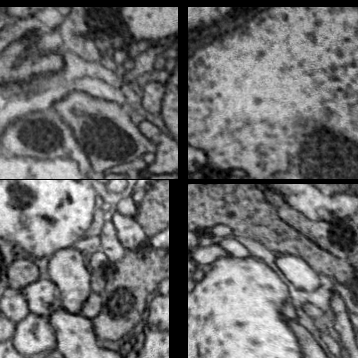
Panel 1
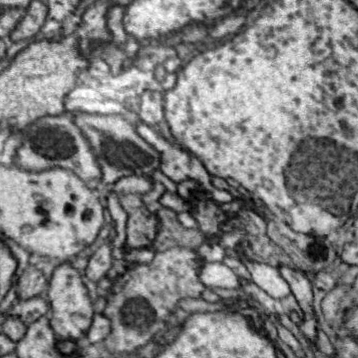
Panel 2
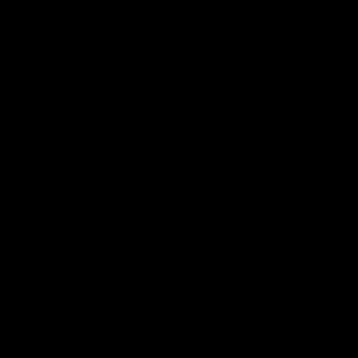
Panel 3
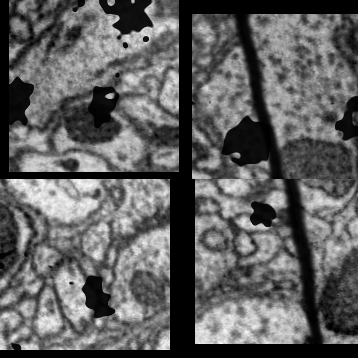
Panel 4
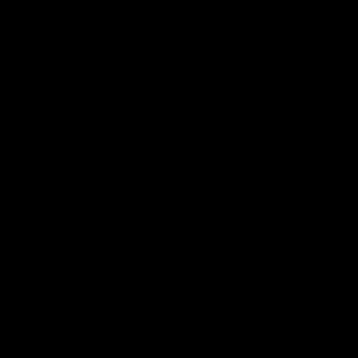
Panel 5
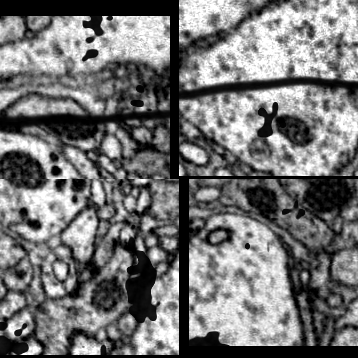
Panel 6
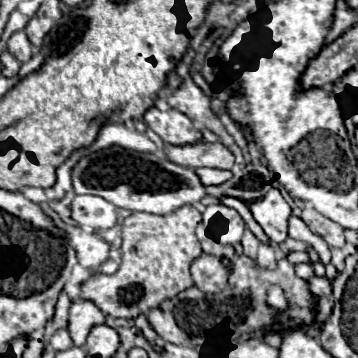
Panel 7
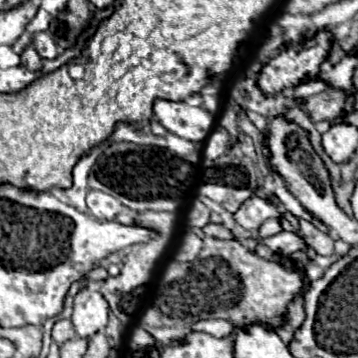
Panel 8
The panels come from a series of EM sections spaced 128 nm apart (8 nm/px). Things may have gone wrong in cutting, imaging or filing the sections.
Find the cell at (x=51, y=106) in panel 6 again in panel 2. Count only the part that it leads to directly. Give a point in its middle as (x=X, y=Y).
(x=119, y=151)

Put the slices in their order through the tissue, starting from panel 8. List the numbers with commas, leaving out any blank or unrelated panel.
8, 7, 4, 2, 1, 6

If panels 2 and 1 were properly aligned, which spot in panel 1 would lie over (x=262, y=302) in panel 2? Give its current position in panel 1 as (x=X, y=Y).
(x=272, y=286)

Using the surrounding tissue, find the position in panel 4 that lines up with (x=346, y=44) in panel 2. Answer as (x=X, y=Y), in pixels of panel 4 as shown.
(x=342, y=45)

